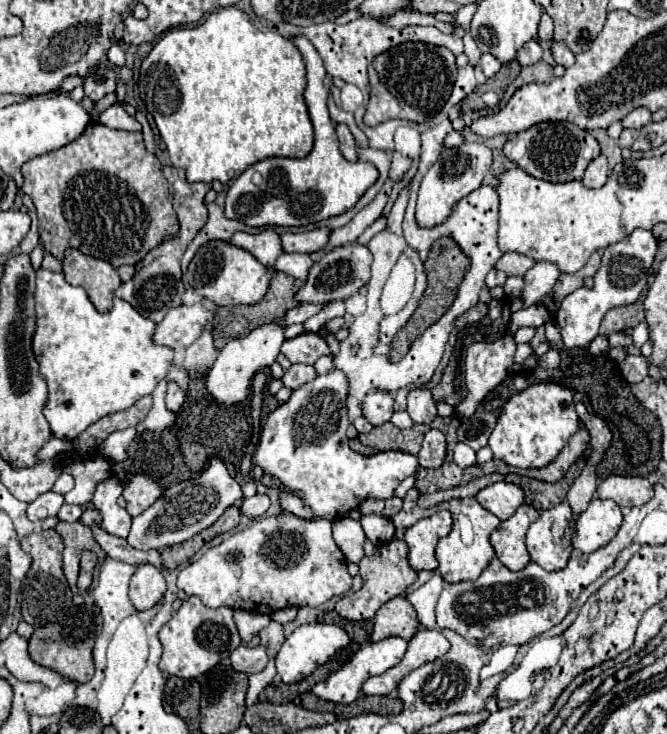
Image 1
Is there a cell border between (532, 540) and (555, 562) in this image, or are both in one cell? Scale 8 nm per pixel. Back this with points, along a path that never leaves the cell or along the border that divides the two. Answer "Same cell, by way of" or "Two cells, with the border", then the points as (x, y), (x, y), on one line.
Same cell, by way of (539, 545)

